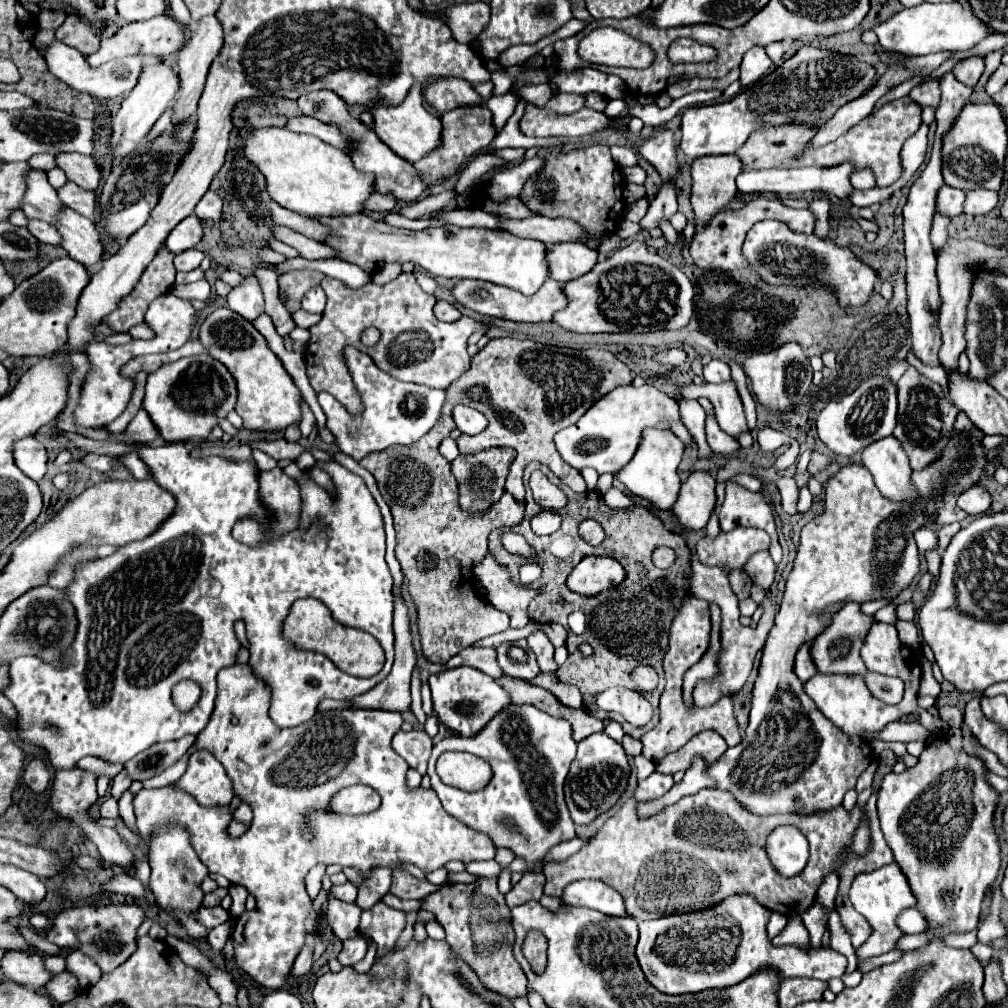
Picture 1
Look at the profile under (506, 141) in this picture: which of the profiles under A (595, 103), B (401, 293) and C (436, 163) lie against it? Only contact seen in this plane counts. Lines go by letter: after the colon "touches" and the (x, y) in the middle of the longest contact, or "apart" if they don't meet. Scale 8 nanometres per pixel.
A: apart
B: apart
C: touches (473, 153)

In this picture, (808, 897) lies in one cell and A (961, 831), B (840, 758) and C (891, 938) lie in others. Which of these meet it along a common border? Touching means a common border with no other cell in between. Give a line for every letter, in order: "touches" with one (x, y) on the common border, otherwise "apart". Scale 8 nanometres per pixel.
A: touches (882, 830)
B: touches (737, 802)
C: touches (859, 911)

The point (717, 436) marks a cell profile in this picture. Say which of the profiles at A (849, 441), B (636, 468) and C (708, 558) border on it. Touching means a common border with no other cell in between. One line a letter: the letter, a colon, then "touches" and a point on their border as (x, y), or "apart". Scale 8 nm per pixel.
A: apart
B: apart
C: apart

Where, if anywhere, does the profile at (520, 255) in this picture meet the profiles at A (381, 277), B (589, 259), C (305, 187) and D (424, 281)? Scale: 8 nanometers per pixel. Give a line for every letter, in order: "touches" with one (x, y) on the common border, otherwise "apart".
A: touches (387, 263)
B: touches (547, 262)
C: touches (342, 215)
D: touches (426, 271)

